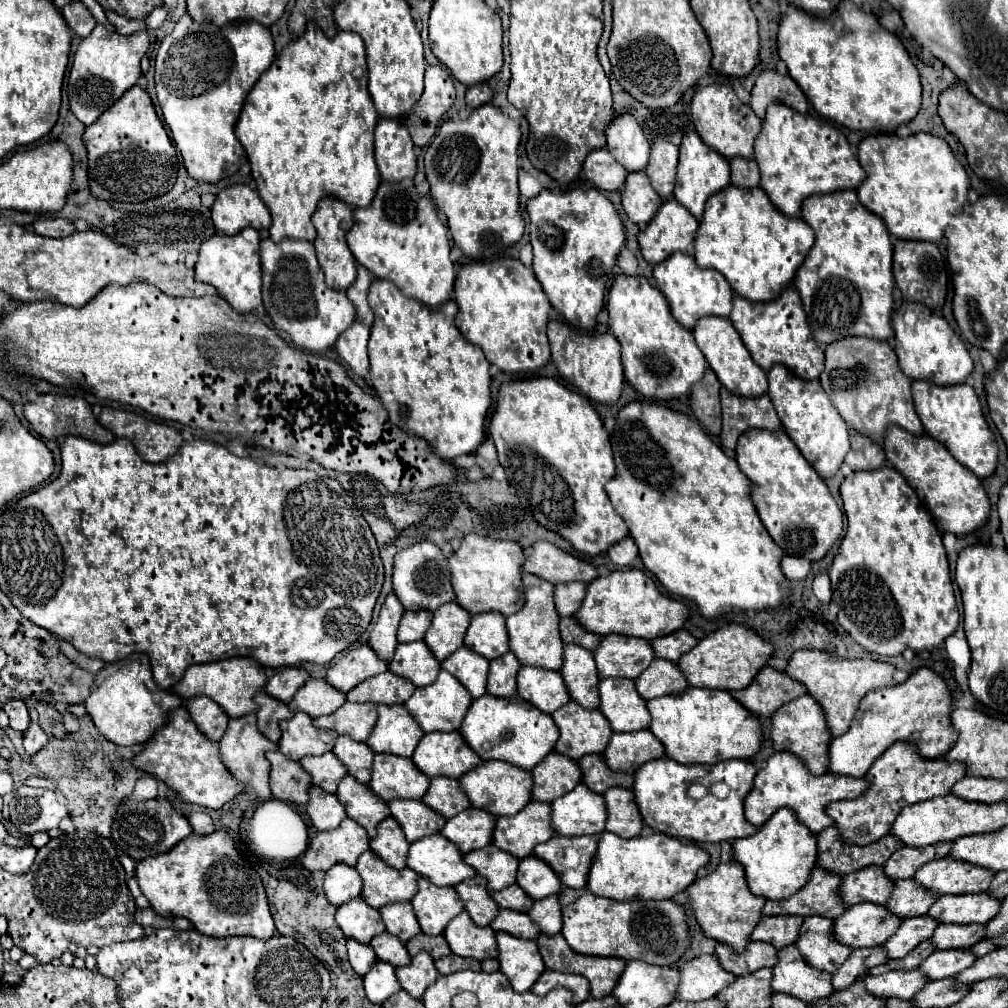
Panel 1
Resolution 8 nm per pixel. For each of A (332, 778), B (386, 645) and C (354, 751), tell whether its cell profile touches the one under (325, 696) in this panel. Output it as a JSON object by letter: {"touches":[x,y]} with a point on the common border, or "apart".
{"A":"apart","B":"apart","C":"apart"}

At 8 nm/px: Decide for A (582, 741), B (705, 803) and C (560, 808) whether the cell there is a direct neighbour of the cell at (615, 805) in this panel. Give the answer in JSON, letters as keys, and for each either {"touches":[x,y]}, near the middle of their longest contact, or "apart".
{"A":"apart","B":{"touches":[637,806]},"C":{"touches":[606,812]}}

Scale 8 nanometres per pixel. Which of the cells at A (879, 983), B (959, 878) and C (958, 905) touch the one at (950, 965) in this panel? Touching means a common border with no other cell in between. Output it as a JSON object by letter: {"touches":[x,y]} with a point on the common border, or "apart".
{"A":{"touches":[923,974]},"B":"apart","C":"apart"}

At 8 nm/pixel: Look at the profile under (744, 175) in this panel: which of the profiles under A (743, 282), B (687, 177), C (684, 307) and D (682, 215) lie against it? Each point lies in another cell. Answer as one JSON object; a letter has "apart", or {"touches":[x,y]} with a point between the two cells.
{"A":{"touches":[743,186]},"B":{"touches":[730,171]},"C":"apart","D":"apart"}

